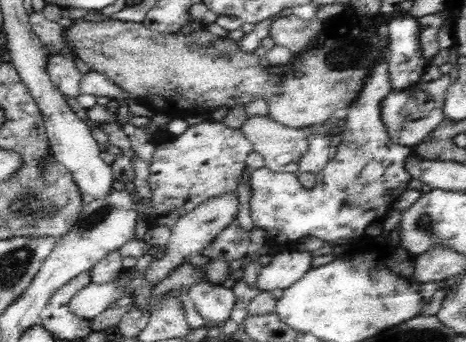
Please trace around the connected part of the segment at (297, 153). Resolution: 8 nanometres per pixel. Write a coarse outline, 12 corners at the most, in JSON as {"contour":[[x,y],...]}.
{"contour":[[250,115],[240,125],[264,166],[298,171],[308,132]]}

